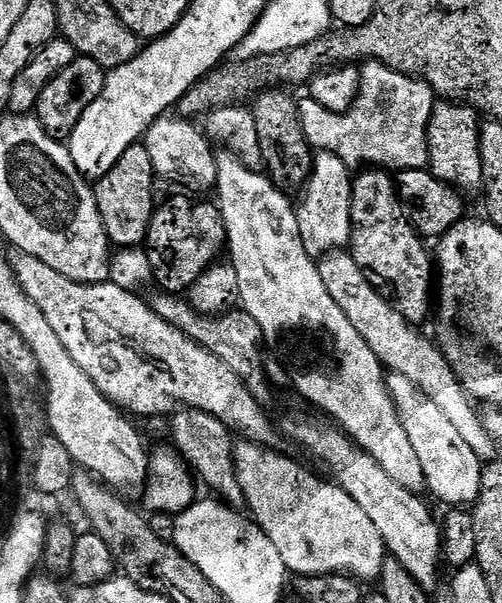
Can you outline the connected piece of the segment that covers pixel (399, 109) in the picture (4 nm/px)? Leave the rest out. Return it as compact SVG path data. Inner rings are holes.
M367 63L360 68L358 97L347 113L338 114L322 108L310 97L304 98L299 111L299 121L304 137L318 152L327 151L340 157L347 166L378 167L384 171L402 171L408 167L419 167L428 160L427 128L431 112L435 110L437 95L418 77L408 77L390 69L388 65Z

